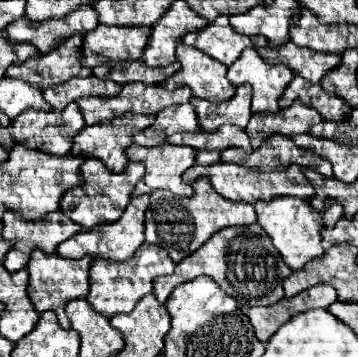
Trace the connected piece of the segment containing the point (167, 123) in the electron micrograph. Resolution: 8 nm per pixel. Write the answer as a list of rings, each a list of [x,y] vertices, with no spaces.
[[[175,104],[165,110],[161,110],[155,116],[155,124],[151,128],[145,128],[145,132],[137,132],[133,136],[135,144],[141,146],[157,146],[167,140],[167,136],[175,132],[195,132],[199,128],[195,108],[191,104]]]

